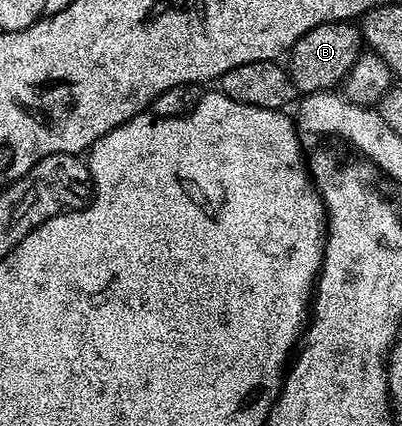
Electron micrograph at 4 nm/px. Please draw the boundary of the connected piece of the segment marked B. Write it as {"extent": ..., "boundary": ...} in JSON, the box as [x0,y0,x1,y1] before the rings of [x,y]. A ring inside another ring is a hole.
{"extent":[287,21,364,95],"boundary":[[[332,21],[312,28],[289,51],[287,68],[298,92],[306,95],[336,88],[363,52],[364,37],[354,22]]]}

